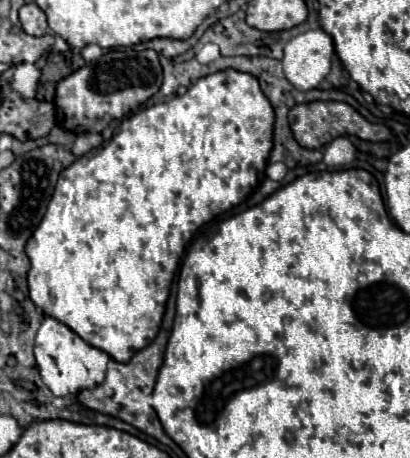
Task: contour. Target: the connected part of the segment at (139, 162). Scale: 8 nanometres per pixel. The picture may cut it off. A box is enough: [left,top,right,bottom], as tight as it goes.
[25,68,275,362]

